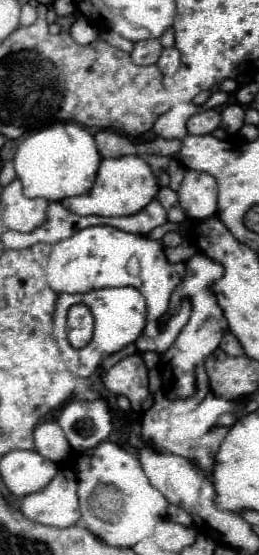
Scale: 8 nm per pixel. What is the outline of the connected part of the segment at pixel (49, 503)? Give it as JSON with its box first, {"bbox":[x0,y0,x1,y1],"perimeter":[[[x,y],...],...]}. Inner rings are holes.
{"bbox":[21,468,81,528],"perimeter":[[[61,468],[45,490],[29,494],[21,500],[21,512],[29,520],[45,526],[55,528],[75,526],[81,518],[75,472],[69,468]]]}

